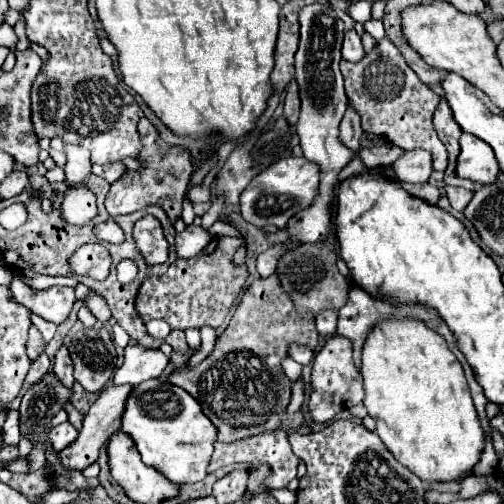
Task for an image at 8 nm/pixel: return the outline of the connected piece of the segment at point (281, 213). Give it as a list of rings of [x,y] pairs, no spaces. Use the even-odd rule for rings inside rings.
[[[294,156],[282,158],[252,178],[252,182],[246,186],[246,190],[240,196],[240,208],[242,208],[240,212],[246,222],[258,228],[266,228],[270,224],[282,228],[290,216],[312,204],[318,192],[318,180],[320,180],[320,170],[316,164],[308,162],[306,158],[294,158]]]

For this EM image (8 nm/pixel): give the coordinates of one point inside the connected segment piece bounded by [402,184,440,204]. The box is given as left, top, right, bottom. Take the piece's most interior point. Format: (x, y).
(429, 193)

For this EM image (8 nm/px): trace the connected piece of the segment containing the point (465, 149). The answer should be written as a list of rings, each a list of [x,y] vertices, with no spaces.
[[[464,132],[460,136],[460,156],[456,174],[460,178],[470,178],[482,184],[494,182],[494,178],[498,176],[498,160],[494,160],[492,148],[484,140],[478,140],[476,136]]]

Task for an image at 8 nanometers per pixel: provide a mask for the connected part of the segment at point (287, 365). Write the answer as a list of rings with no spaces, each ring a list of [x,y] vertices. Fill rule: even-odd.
[[[288,358],[286,362],[282,362],[282,368],[284,368],[286,376],[288,376],[292,382],[296,382],[296,380],[302,376],[302,364],[294,362],[292,358]]]

